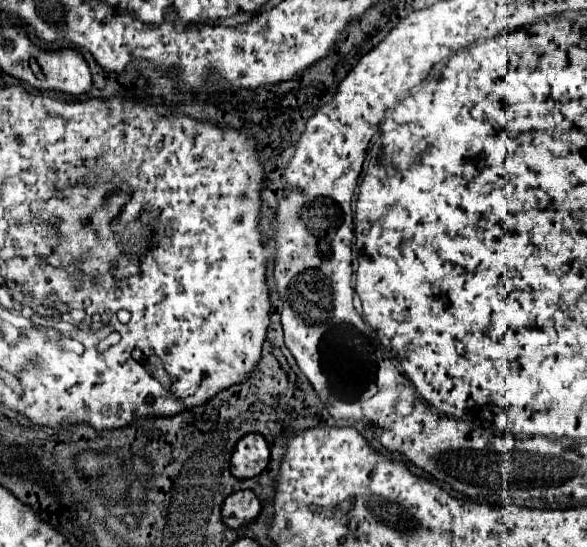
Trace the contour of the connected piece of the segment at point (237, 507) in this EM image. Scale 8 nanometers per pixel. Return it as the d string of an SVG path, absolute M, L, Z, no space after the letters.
M247 489L233 493L223 503L223 521L227 521L229 527L241 527L251 523L261 513L261 499L257 493L251 493Z

